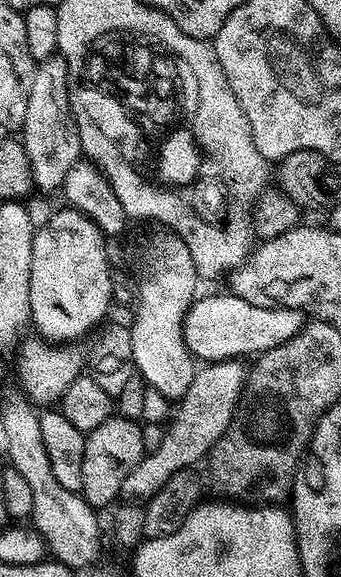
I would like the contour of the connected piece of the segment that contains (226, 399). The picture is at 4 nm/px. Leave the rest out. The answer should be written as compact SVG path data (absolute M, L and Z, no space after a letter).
M229 360L227 362L213 362L199 367L190 384L186 388L183 398L179 399L176 419L167 423L162 444L158 448L147 451L143 460L126 476L123 493L132 500L147 500L153 498L179 470L192 470L195 462L203 463L207 459L209 450L218 444L218 440L230 428L236 418L236 411L246 393L246 383L249 371L243 366L243 361Z

